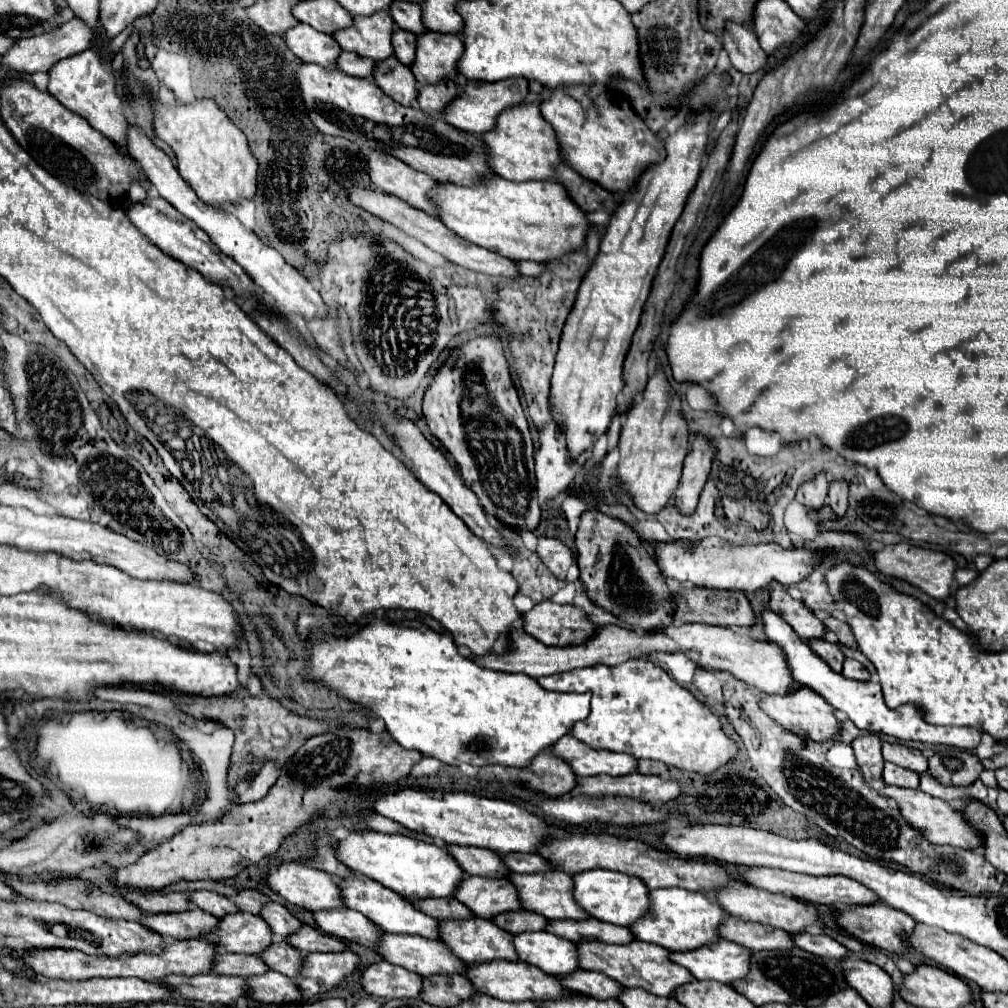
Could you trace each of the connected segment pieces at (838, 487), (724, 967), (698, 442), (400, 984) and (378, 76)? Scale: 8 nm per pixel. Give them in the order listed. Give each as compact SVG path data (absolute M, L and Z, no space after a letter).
M843 480L829 484L829 506L837 518L847 514L847 484Z
M717 940L685 954L671 952L669 960L685 966L695 980L717 980L731 984L747 974L749 954L751 950L745 950L743 946L737 946L729 940Z
M695 436L695 442L691 444L691 452L687 454L683 464L679 488L675 490L675 508L683 516L689 516L695 512L701 490L711 470L713 456L715 456L715 450L709 446L709 440Z
M377 962L363 970L361 986L367 994L379 998L415 998L421 990L421 976L389 962Z
M393 56L377 62L373 78L375 84L399 104L411 106L411 102L417 98L417 82L413 78L413 72Z

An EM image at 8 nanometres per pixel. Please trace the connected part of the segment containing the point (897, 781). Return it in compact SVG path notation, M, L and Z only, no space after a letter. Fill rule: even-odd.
M885 762L883 778L891 786L899 786L899 788L919 788L919 774L913 774L911 770L905 770L905 768L899 768L897 764L891 764L891 762Z

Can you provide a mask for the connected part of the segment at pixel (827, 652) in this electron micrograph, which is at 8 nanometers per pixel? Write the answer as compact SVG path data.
M813 640L813 642L809 642L809 646L819 658L823 658L829 666L833 666L833 672L837 672L837 674L841 672L845 656L837 644L829 644L827 640Z

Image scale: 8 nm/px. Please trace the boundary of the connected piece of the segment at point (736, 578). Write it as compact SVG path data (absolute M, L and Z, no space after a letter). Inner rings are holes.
M705 538L703 542L699 542L695 552L689 552L685 542L657 544L655 560L661 566L661 572L667 574L667 578L675 578L681 584L715 590L755 592L769 586L771 580L781 582L783 586L791 586L805 580L813 572L813 566L821 562L821 556L811 552L809 548L785 550L779 544L731 546L729 542L721 542L719 538Z

